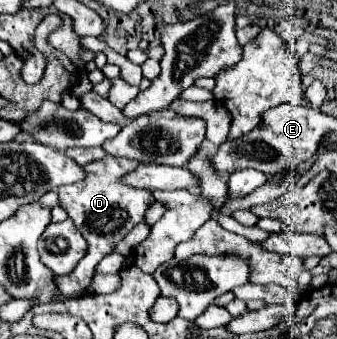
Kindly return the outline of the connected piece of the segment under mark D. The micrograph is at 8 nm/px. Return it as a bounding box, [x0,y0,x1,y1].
[57,156,155,298]

